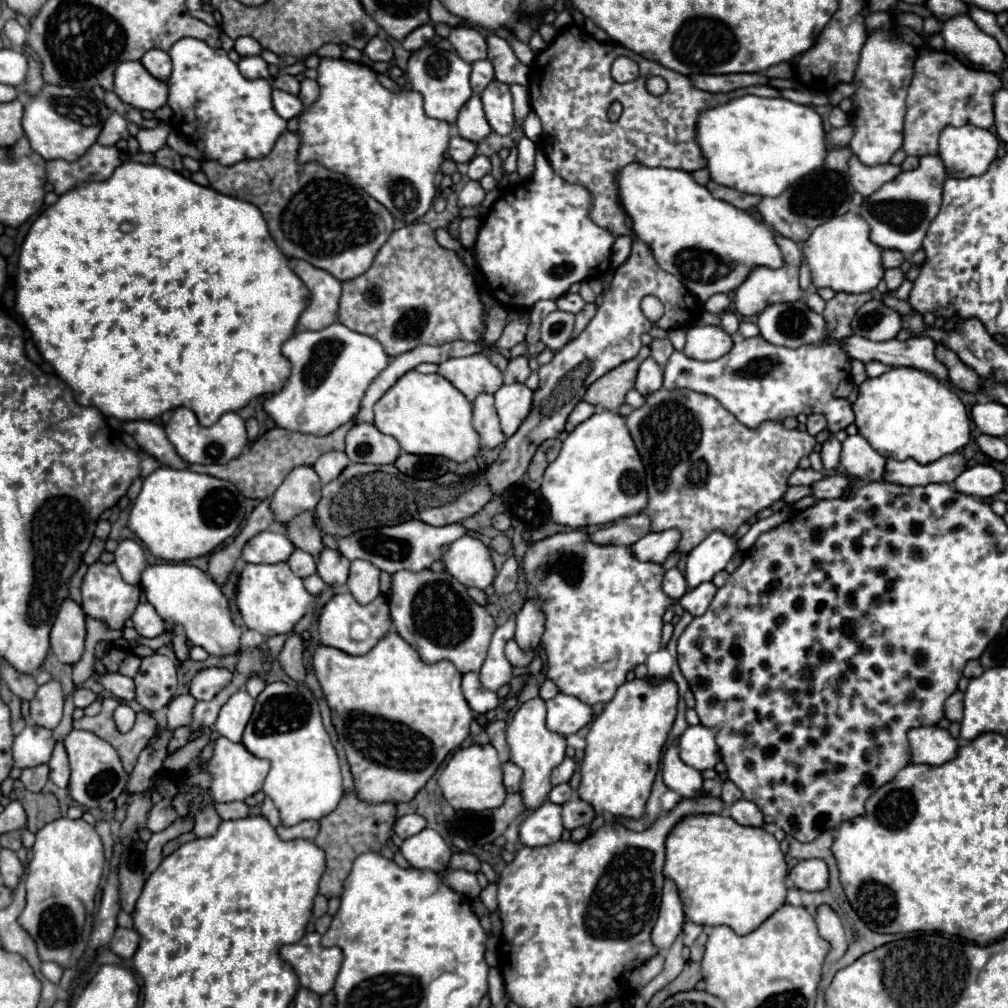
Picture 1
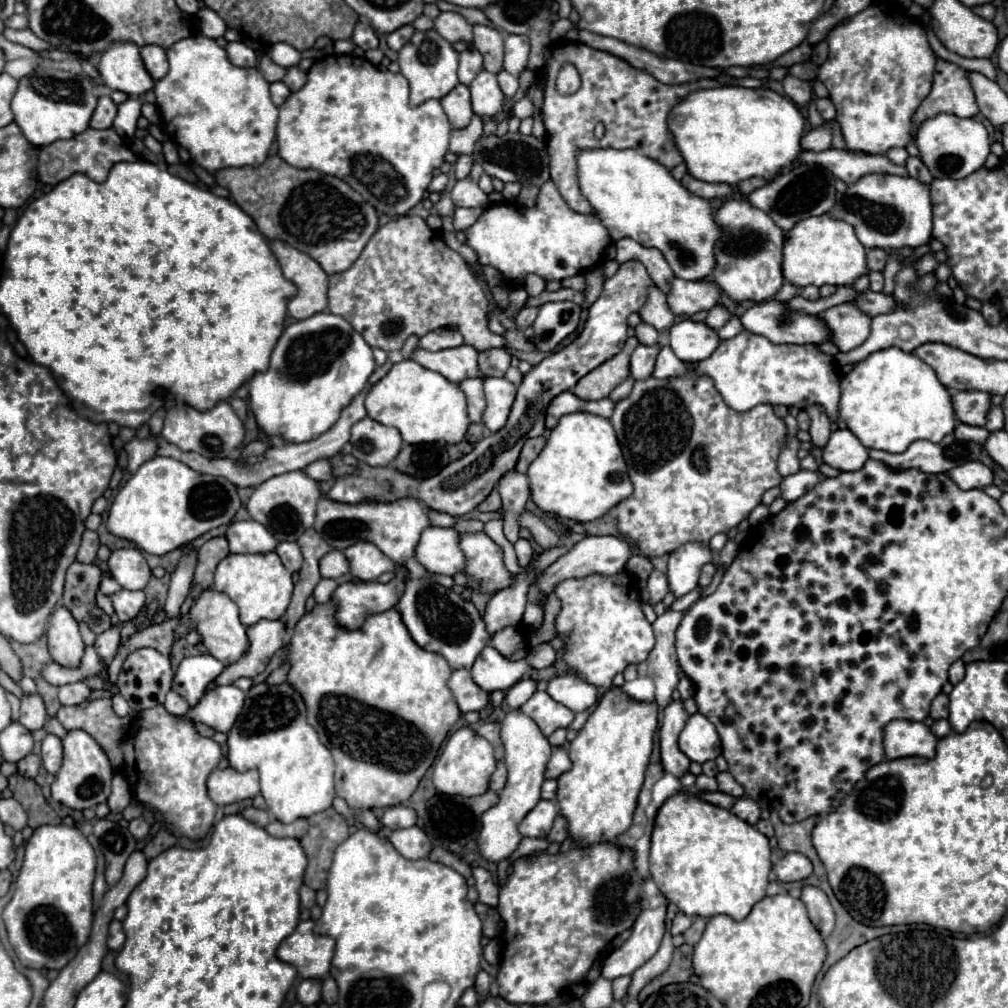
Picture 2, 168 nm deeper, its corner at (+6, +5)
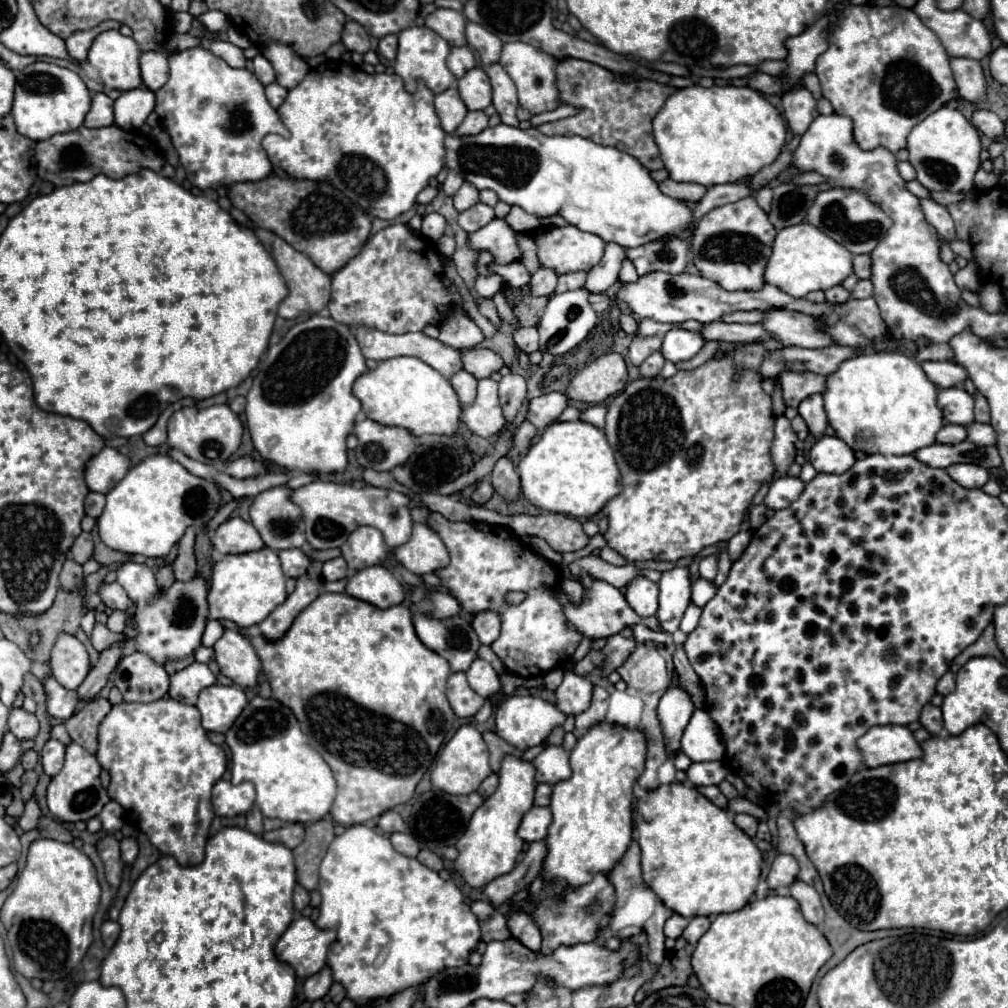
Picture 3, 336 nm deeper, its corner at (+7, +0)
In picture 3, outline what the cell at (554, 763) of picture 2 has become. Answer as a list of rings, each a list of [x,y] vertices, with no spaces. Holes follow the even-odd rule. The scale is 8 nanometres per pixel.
[[[549,745],[531,763],[535,767],[535,781],[537,783],[555,785],[557,781],[565,781],[571,777],[569,753],[563,747]]]

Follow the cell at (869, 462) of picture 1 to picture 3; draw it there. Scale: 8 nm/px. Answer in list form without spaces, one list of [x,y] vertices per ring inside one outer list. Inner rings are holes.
[[[821,437],[809,451],[817,473],[845,473],[855,463],[855,453],[839,437]]]

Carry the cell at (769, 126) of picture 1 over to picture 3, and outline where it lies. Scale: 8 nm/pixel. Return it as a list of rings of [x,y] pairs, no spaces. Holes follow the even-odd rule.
[[[683,87],[671,93],[653,117],[653,137],[669,177],[705,187],[733,183],[771,165],[785,145],[785,135],[779,111],[749,87]]]

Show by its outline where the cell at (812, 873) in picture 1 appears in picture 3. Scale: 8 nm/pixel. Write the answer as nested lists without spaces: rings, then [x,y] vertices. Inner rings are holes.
[[[777,855],[771,863],[771,871],[767,875],[767,885],[771,889],[777,889],[781,885],[791,885],[797,879],[799,865],[789,855]]]

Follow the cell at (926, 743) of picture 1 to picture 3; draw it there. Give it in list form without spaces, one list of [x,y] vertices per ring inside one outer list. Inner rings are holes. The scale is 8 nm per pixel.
[[[903,725],[871,727],[863,737],[857,739],[857,749],[863,755],[865,767],[881,767],[923,757],[913,733]]]

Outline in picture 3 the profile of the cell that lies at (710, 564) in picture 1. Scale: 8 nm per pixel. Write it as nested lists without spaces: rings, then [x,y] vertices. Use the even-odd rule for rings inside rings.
[[[675,567],[661,575],[657,617],[663,631],[675,633],[679,629],[679,621],[691,601],[691,587],[693,579],[687,567]]]

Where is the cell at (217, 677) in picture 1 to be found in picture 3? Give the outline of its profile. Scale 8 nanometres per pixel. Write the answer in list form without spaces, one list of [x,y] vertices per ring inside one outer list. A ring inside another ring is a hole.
[[[195,661],[171,677],[169,697],[189,703],[189,705],[195,705],[199,691],[213,683],[215,683],[215,675],[211,673],[211,669],[205,663]]]

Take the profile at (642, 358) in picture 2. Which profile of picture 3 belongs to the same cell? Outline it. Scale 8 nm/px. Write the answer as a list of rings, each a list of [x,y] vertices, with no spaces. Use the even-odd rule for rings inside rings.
[[[633,335],[631,345],[629,345],[629,359],[633,365],[641,365],[651,353],[661,349],[661,337],[659,335],[651,335],[651,337],[641,337],[641,335]]]

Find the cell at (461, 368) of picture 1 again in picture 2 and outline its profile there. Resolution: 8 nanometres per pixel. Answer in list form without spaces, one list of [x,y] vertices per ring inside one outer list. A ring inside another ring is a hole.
[[[468,344],[440,350],[440,352],[414,350],[412,360],[422,364],[428,370],[442,374],[454,384],[460,384],[466,378],[484,378],[478,368],[478,350],[470,348]]]

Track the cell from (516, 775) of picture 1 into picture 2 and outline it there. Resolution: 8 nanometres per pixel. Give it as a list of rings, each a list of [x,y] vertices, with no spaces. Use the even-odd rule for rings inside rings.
[[[500,760],[496,772],[494,772],[492,778],[490,778],[490,790],[500,792],[500,790],[506,786],[506,776],[508,776],[508,774],[506,774],[506,764]]]

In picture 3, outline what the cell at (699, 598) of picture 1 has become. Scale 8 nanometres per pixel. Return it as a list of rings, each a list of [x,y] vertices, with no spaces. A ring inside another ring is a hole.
[[[715,553],[715,555],[709,555],[709,557],[705,557],[705,559],[699,561],[699,575],[701,575],[703,579],[709,579],[709,581],[715,579],[717,559],[719,559],[719,557],[717,557],[717,553]]]

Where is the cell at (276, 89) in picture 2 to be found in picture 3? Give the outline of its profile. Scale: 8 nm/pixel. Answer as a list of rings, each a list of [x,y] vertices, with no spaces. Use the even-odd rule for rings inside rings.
[[[277,83],[267,85],[265,93],[267,93],[267,99],[269,99],[269,103],[271,103],[273,109],[277,109],[285,101],[285,97],[287,97],[287,89],[281,87],[281,85],[277,85]]]

